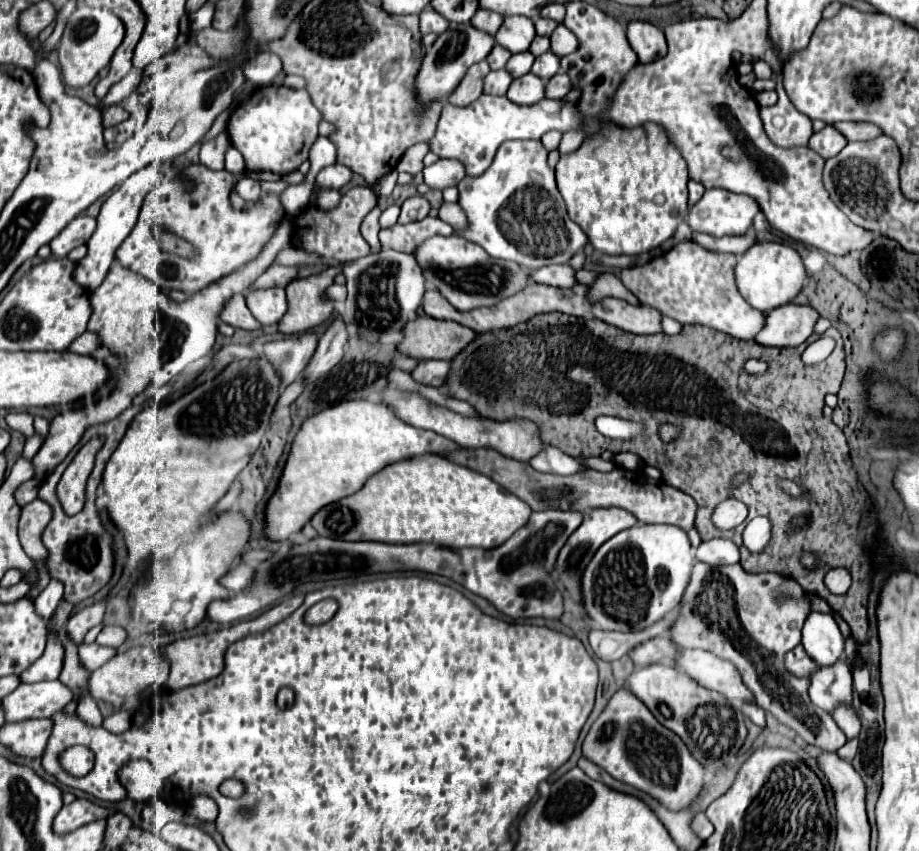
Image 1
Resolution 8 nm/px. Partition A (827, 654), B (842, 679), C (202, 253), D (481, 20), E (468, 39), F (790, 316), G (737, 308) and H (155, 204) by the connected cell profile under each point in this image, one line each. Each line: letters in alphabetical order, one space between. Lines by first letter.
A
B
C H
D
E
F
G

